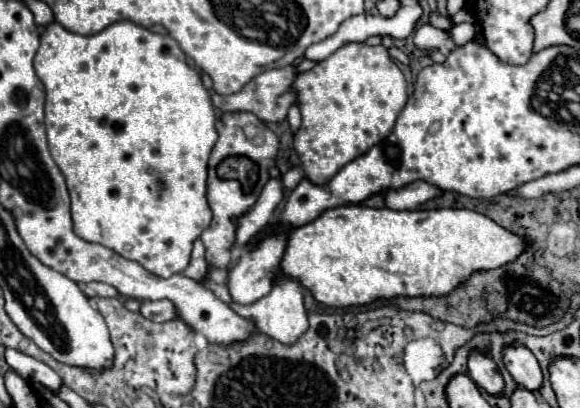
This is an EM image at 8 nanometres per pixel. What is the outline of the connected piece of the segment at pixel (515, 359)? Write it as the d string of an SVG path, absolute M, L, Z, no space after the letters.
M520 345L514 349L504 349L504 365L520 387L528 391L542 389L542 369L538 365L538 359L526 347Z

